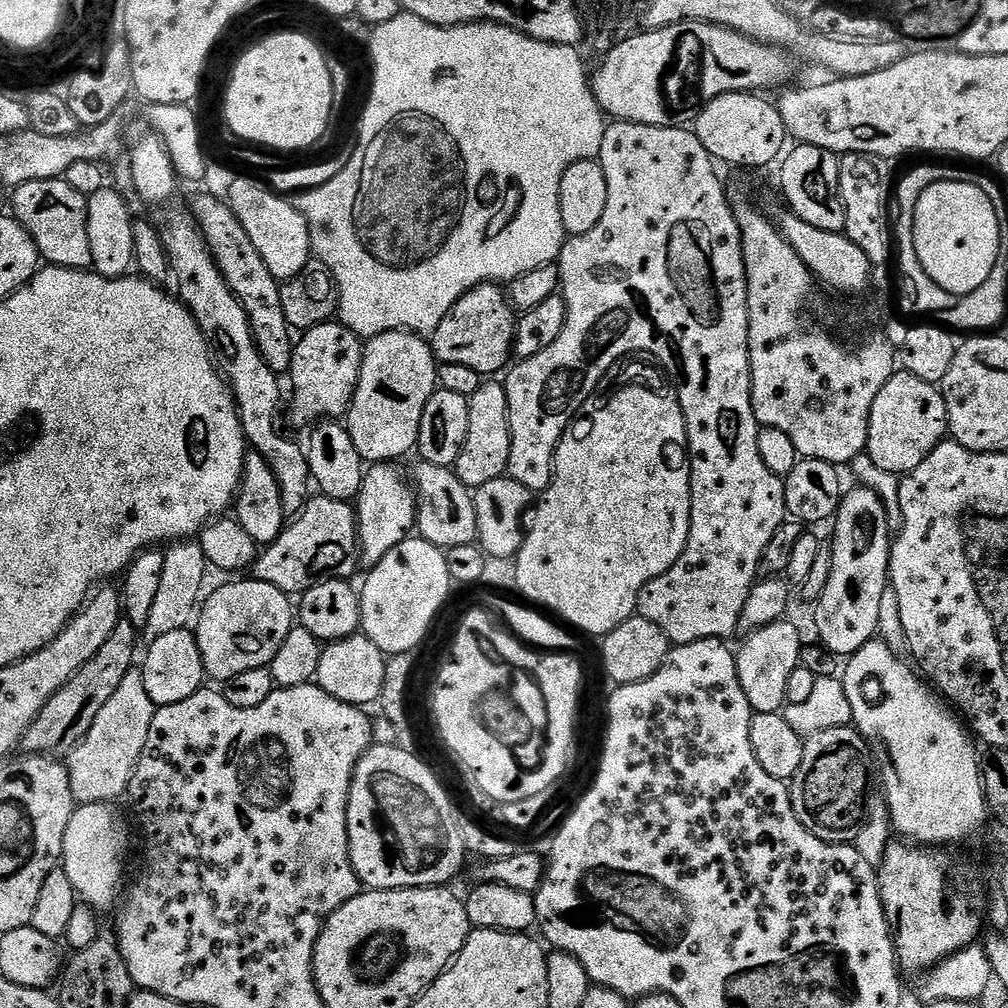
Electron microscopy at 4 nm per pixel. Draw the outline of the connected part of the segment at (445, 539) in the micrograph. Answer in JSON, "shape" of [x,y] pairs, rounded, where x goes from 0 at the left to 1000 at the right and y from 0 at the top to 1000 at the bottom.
{"shape":[[[420,458],[414,461],[409,472],[407,468],[407,476],[413,489],[413,524],[416,531],[439,546],[473,539],[469,489],[452,473],[448,464]]]}

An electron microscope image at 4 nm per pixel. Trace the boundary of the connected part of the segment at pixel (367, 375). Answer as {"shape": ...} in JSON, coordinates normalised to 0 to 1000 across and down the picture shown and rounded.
{"shape":[[[387,327],[368,334],[362,340],[355,383],[343,414],[347,435],[351,435],[351,442],[355,442],[355,450],[362,458],[393,458],[396,452],[412,445],[415,423],[419,423],[419,407],[423,407],[423,399],[427,399],[434,384],[435,358],[428,340],[420,332]]]}

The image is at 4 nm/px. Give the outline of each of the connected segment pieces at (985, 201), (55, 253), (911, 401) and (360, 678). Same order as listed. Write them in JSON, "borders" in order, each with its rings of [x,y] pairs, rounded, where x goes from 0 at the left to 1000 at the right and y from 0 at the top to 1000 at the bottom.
{"borders":[[[[931,181],[924,183],[911,196],[911,204],[907,208],[907,248],[911,260],[915,260],[915,268],[938,288],[941,295],[961,294],[978,276],[982,276],[982,268],[990,260],[992,245],[990,244],[990,212],[986,212],[986,204],[982,196],[978,196],[975,188],[970,188],[962,181]]],[[[63,177],[58,179],[39,179],[38,181],[26,181],[25,183],[15,184],[12,194],[11,213],[15,214],[16,219],[34,236],[38,244],[41,255],[49,263],[57,266],[78,266],[87,268],[92,265],[89,250],[88,229],[86,227],[86,206],[87,199],[73,185],[69,185]]],[[[896,367],[890,368],[875,383],[871,395],[867,395],[867,403],[863,407],[863,423],[861,424],[860,455],[865,455],[869,464],[877,468],[889,468],[896,470],[907,466],[907,462],[915,462],[919,454],[940,433],[940,412],[938,411],[938,399],[936,388],[930,382],[923,379],[915,379],[915,375],[907,375]]],[[[360,629],[344,631],[338,635],[322,638],[317,644],[315,665],[313,679],[323,688],[335,692],[335,696],[354,700],[372,699],[379,688],[379,681],[383,677],[383,661],[385,651],[367,633]]]]}

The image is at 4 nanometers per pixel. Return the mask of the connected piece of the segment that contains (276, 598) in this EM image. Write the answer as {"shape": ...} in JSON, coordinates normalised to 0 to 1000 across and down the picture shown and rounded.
{"shape":[[[242,573],[231,574],[234,575],[231,579],[222,579],[215,587],[207,586],[192,619],[202,666],[217,677],[244,665],[267,662],[272,649],[276,649],[276,641],[284,637],[284,629],[292,622],[292,599],[286,596],[289,595],[287,588],[268,581],[268,577],[238,574]]]}

